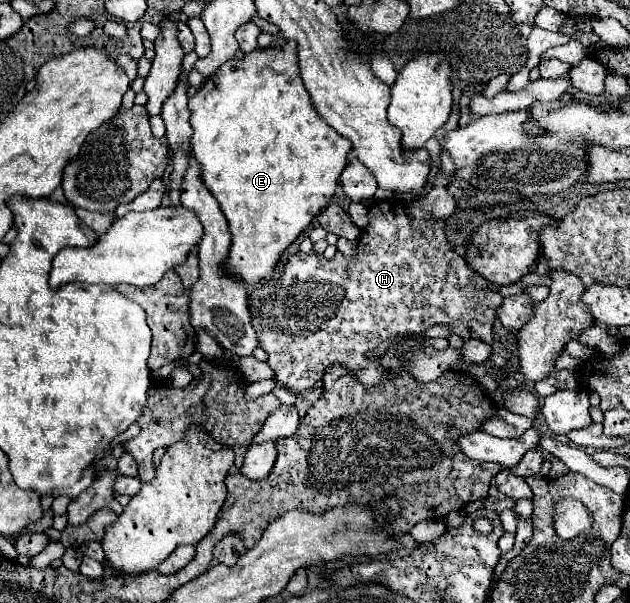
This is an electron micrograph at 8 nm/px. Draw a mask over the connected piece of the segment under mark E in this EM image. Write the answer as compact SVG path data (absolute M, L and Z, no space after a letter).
M291 40L283 42L283 44L271 44L267 48L257 48L249 54L245 54L239 60L229 60L225 62L211 78L205 80L205 84L197 90L197 94L193 98L189 98L189 110L191 110L191 126L193 126L193 136L191 136L191 150L193 156L199 160L201 168L203 168L203 182L207 186L207 190L215 196L215 200L219 202L223 214L229 220L229 230L233 234L233 244L231 244L231 254L227 258L227 270L231 274L237 274L243 282L247 284L257 284L261 280L265 280L267 276L273 274L279 256L287 250L287 246L311 224L311 220L329 204L331 196L337 190L339 184L339 176L343 172L343 168L347 166L347 156L351 152L351 142L347 142L345 138L341 138L339 134L335 134L335 130L331 130L331 126L327 126L323 120L319 120L313 102L305 90L305 86L301 84L299 78L299 70L297 70L297 44Z

